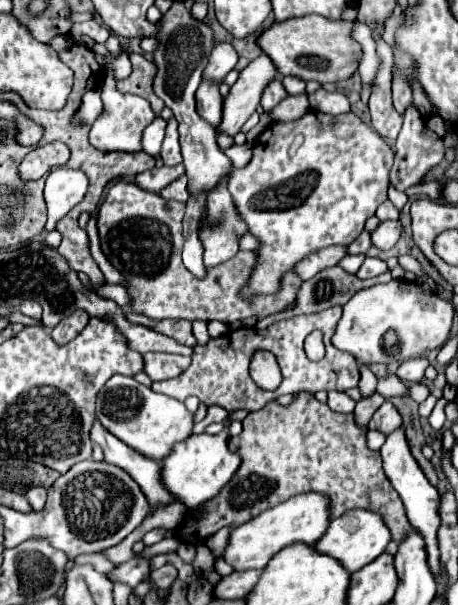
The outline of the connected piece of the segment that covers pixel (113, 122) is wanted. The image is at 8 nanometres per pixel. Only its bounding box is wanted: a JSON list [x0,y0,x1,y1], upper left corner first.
[89,70,155,152]

